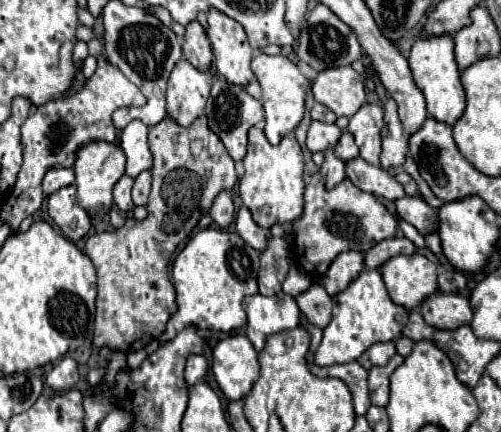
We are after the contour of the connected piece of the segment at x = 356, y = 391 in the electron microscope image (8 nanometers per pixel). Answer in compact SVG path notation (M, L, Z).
M312 361L308 363L308 369L316 375L316 377L338 377L342 381L346 381L352 399L360 405L354 405L356 415L366 415L368 407L370 407L370 397L368 397L368 371L358 363L358 361L350 361L346 367L316 367Z

